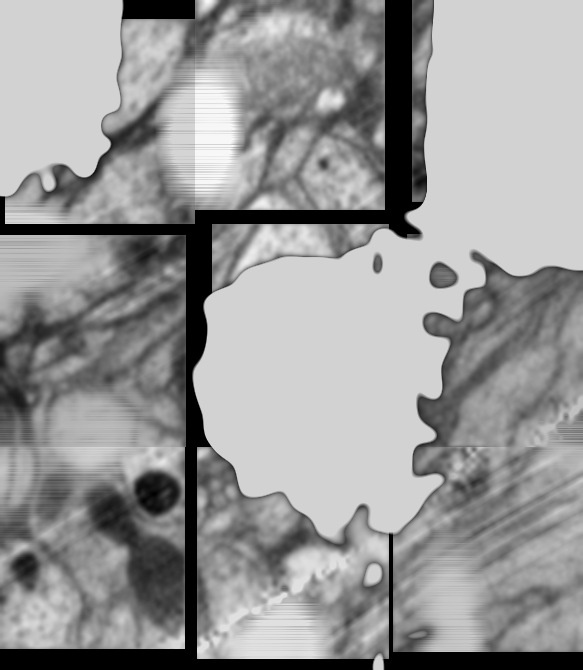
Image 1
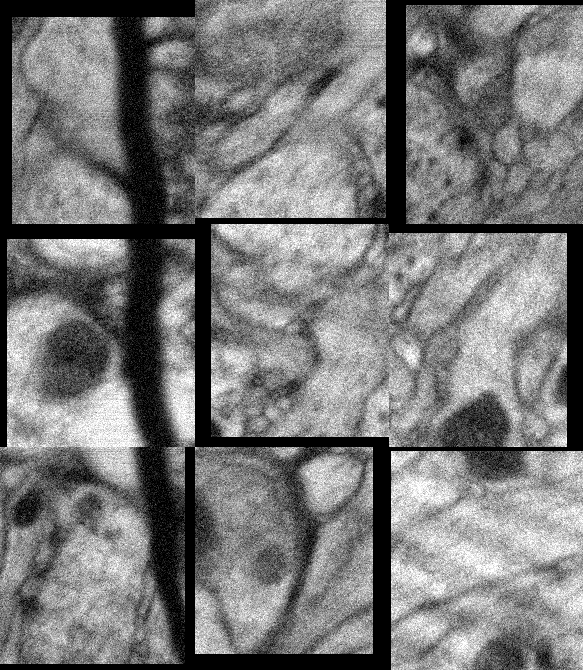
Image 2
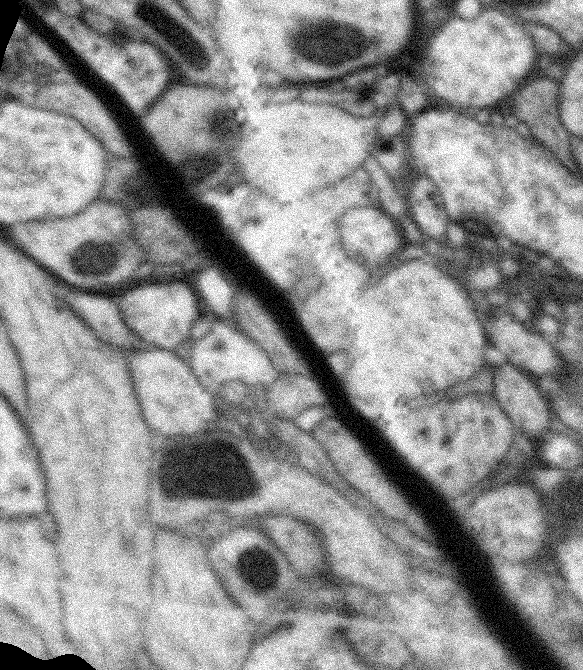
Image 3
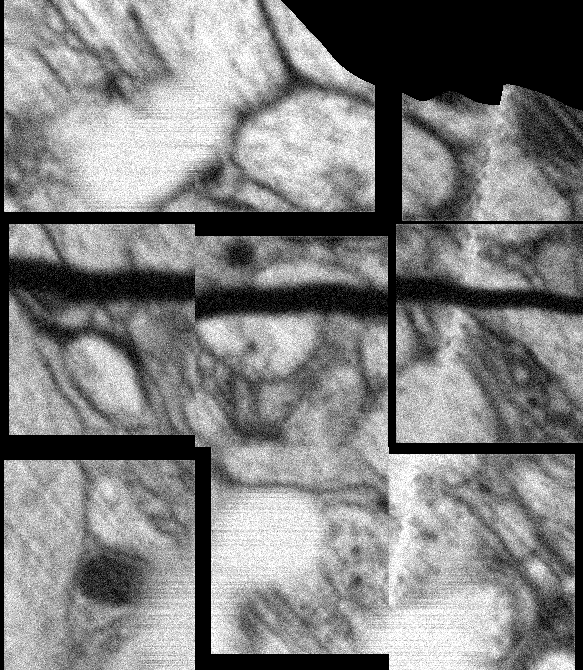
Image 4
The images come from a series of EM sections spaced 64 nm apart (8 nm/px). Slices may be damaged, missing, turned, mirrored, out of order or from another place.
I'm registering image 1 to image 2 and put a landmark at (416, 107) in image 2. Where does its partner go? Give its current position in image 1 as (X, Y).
(337, 158)

